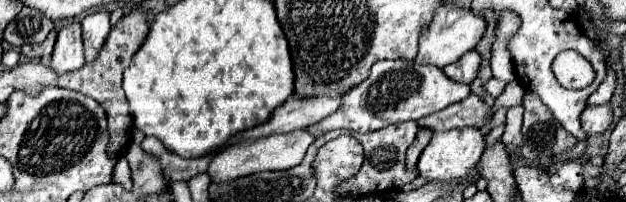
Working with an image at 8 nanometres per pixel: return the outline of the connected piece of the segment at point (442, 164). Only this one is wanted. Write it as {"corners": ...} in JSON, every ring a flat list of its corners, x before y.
{"corners":[[462,127,444,133,434,133,432,141,422,151,418,161,420,177,424,177,426,181,444,181,444,183,460,181,476,167,482,151,484,151,484,135,476,127]]}

